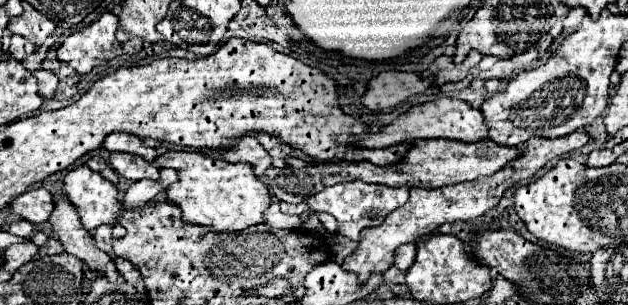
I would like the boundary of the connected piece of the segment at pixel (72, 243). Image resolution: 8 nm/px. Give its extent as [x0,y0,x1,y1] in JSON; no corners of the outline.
[49,196,117,282]

